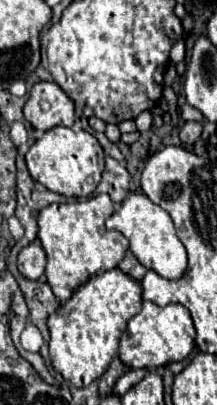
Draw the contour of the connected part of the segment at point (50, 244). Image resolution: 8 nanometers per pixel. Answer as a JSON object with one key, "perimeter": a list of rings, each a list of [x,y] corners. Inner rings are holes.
{"perimeter":[[[96,195],[90,197],[86,201],[74,201],[74,203],[52,203],[48,207],[44,207],[38,215],[38,241],[46,251],[48,263],[46,263],[46,281],[52,287],[52,293],[62,299],[60,303],[64,303],[66,299],[72,297],[74,289],[84,285],[92,275],[100,273],[102,269],[116,269],[118,263],[124,259],[126,251],[128,251],[128,239],[116,231],[108,231],[104,227],[104,221],[114,213],[114,203],[108,195]]]}

